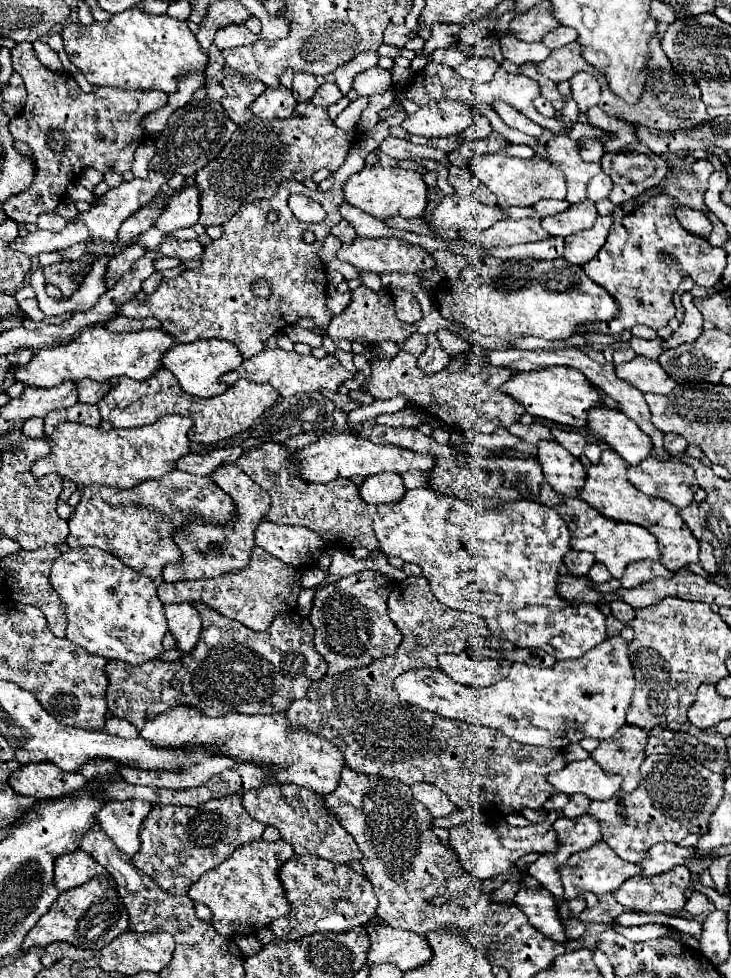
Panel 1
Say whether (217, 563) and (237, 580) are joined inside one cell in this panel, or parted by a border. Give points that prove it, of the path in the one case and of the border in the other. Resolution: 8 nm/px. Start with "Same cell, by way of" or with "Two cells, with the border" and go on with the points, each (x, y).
Two cells, with the border (164, 581), (176, 582), (211, 579), (224, 573), (231, 573), (233, 570), (244, 569), (245, 566), (249, 565), (250, 553), (252, 547), (255, 546)

